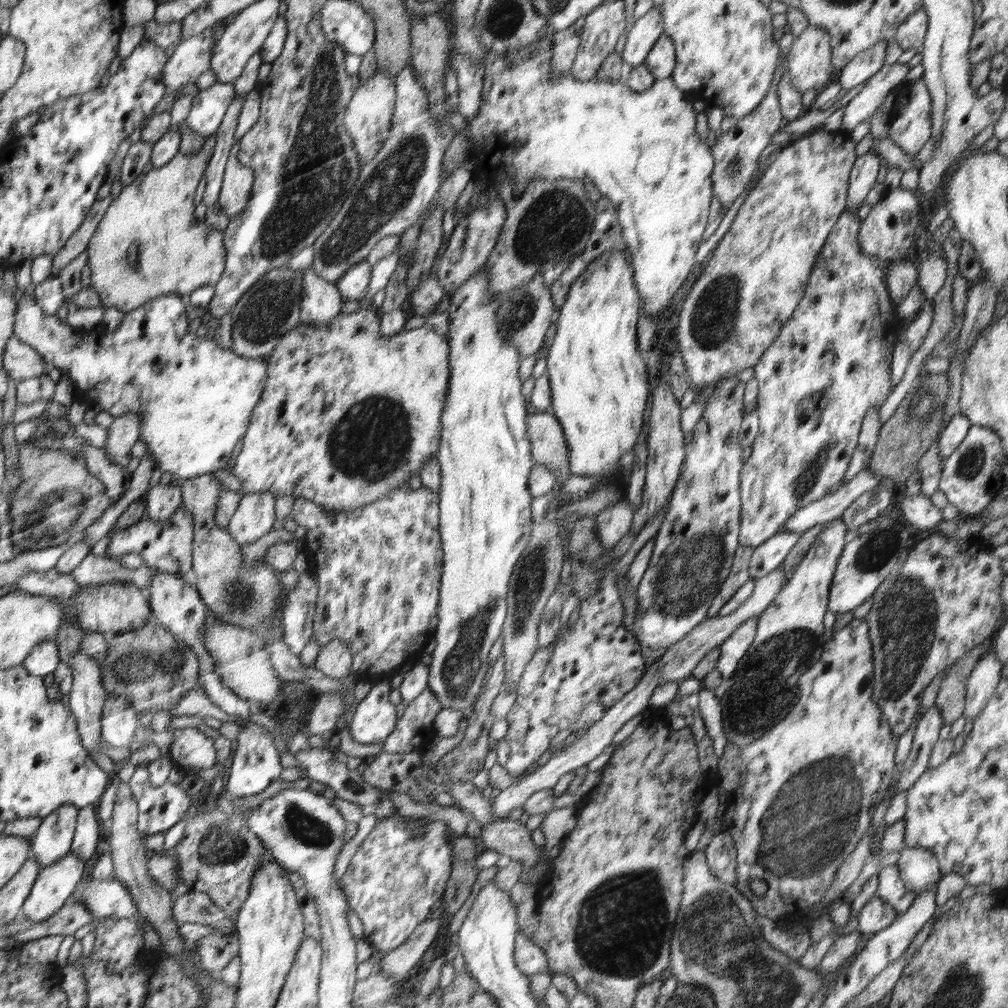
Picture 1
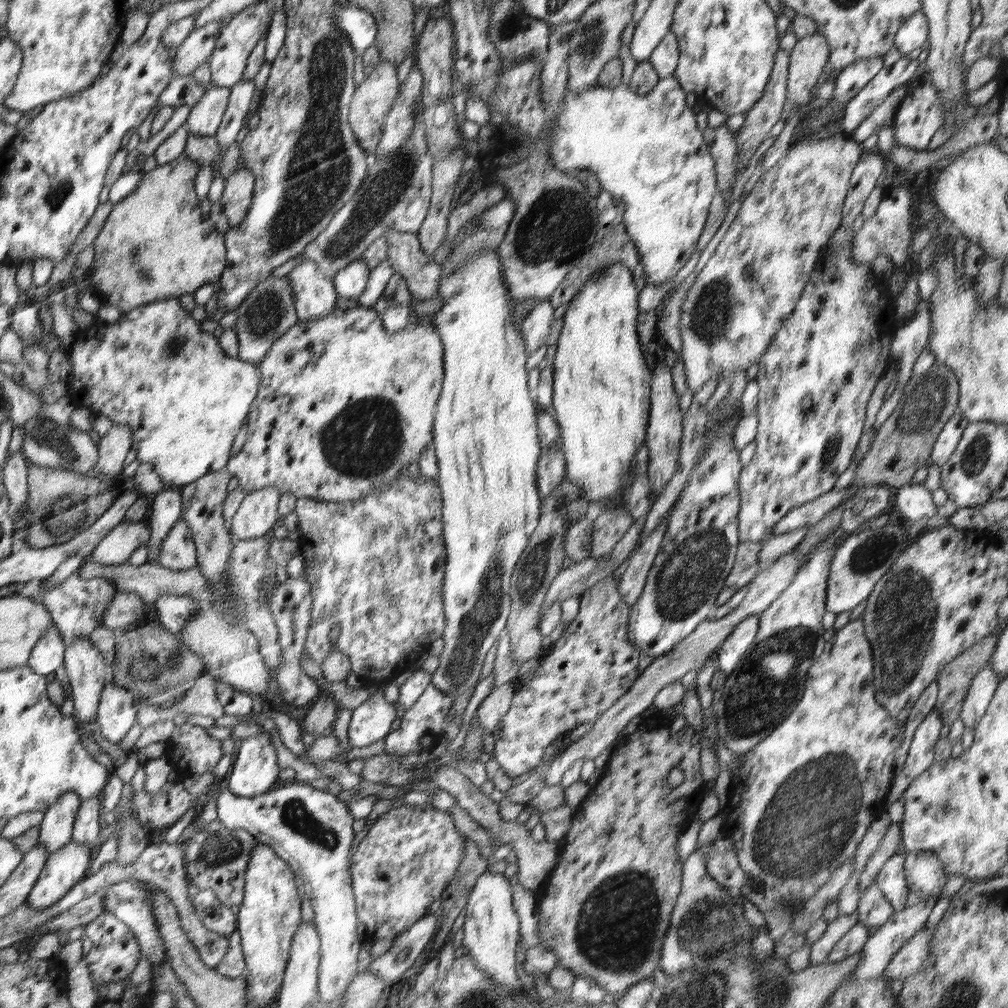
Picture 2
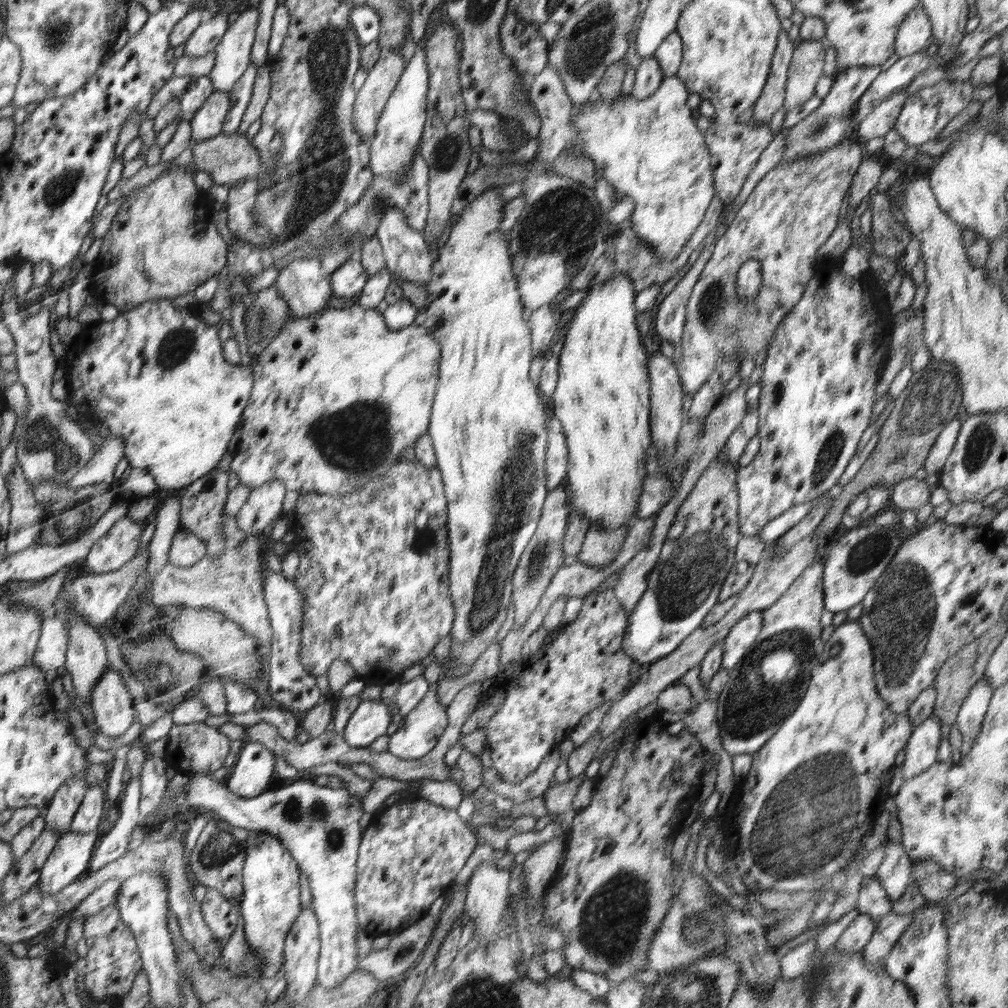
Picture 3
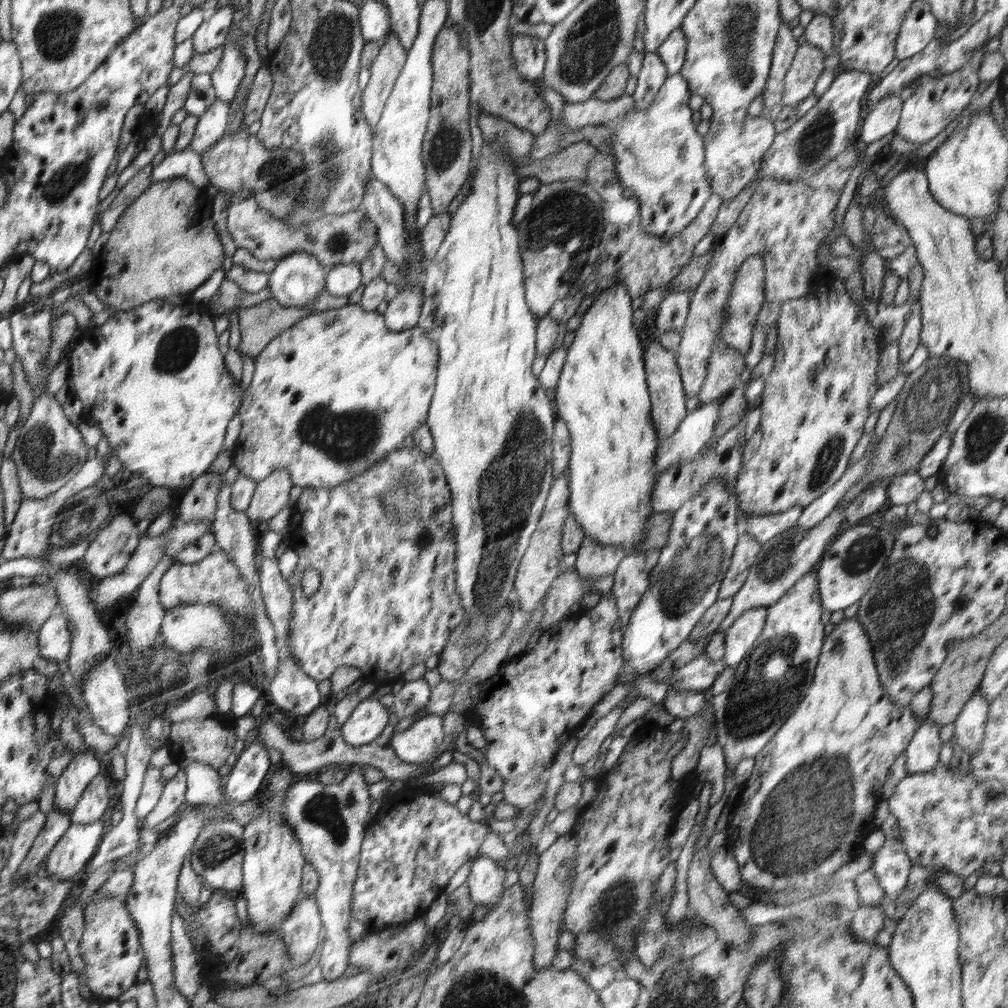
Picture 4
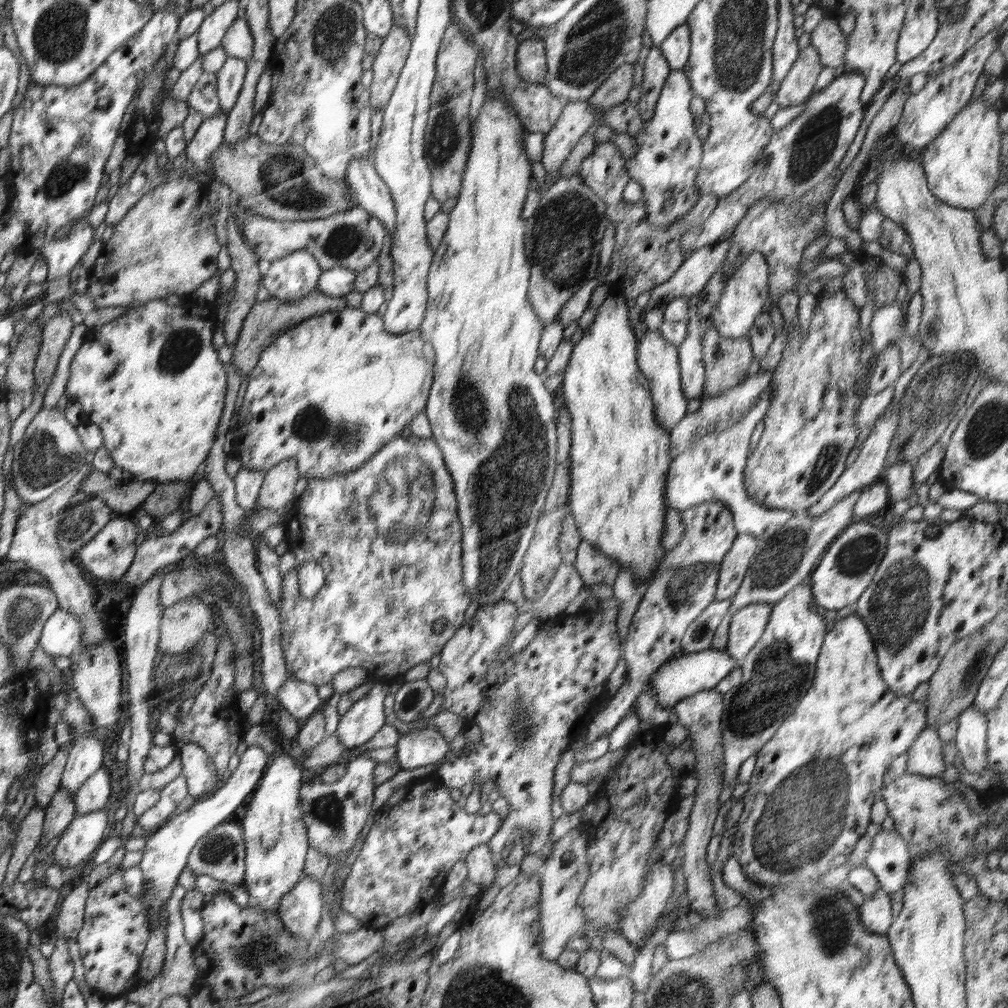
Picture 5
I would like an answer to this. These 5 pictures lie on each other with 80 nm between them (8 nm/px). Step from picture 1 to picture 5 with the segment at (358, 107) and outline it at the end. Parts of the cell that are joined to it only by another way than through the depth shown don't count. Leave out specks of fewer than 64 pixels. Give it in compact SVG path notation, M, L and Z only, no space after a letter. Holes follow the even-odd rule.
M394 26L383 38L380 50L373 60L373 79L370 83L369 101L374 108L384 108L397 85L411 47L411 38L405 28Z

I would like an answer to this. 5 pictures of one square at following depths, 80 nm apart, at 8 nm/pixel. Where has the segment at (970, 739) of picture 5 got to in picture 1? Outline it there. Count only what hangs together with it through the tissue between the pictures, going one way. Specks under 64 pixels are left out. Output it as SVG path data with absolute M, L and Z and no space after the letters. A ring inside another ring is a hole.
M989 651L972 670L967 684L965 695L965 708L963 717L976 718L986 706L987 700L992 697L996 686L1003 678L1002 669L996 656Z

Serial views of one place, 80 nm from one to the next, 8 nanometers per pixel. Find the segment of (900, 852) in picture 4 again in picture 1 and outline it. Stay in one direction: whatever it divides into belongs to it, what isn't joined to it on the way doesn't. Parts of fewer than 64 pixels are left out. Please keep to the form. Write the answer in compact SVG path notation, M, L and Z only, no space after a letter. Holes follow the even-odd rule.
M897 863L888 865L878 872L878 880L875 896L891 904L897 913L906 912L914 901L915 895L906 888L904 881L900 878Z

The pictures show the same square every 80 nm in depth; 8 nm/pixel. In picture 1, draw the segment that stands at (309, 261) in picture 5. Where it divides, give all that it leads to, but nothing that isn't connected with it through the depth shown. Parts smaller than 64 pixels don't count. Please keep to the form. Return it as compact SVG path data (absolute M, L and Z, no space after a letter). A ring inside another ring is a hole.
M313 266L303 272L299 320L302 325L330 323L341 314L342 296L336 284L317 276Z

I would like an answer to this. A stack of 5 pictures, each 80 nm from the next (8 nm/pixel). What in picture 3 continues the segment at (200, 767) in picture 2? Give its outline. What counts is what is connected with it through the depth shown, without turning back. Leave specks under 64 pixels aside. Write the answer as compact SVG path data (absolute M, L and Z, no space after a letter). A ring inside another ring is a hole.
M192 722L191 724L174 725L168 734L164 759L169 768L177 770L177 774L193 776L197 772L213 773L218 770L228 756L230 740L221 734L218 729L207 726L204 722Z

